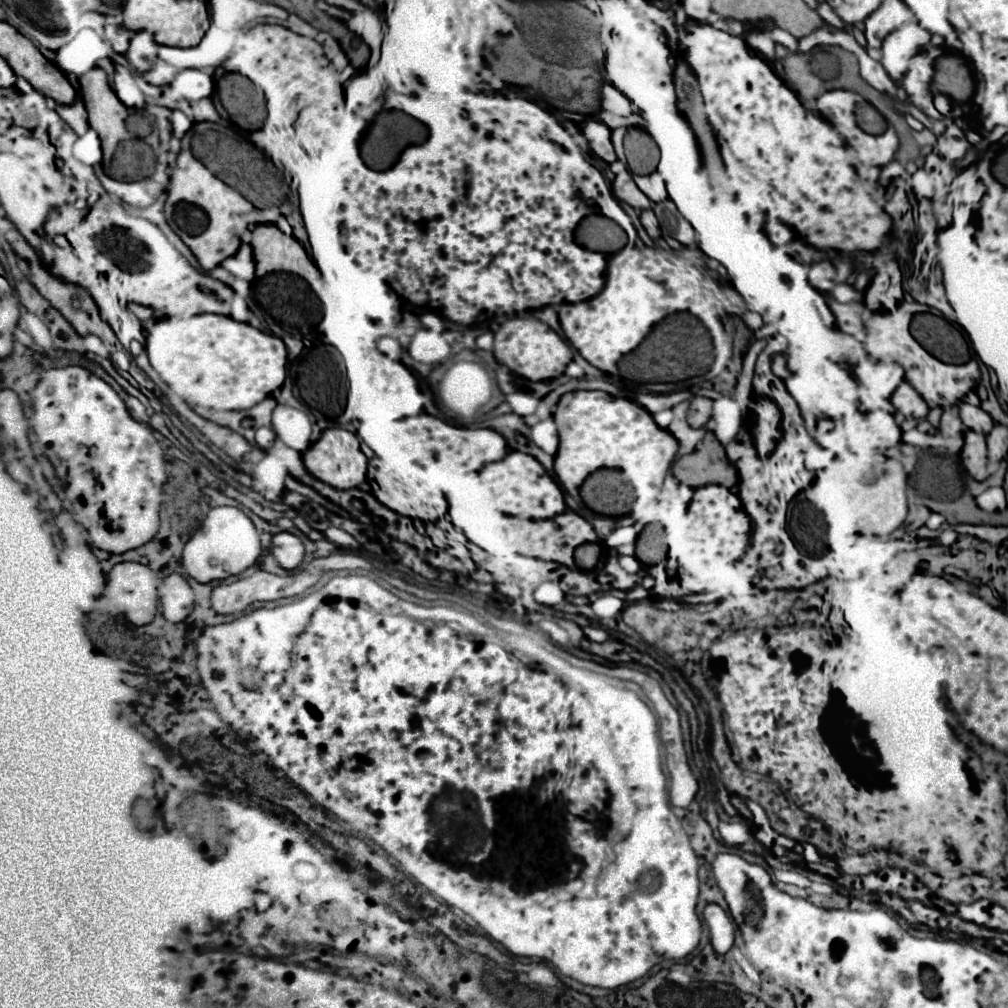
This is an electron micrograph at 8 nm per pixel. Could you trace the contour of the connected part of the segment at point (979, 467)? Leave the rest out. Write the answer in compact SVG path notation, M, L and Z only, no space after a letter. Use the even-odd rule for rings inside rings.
M966 431L960 459L962 459L962 465L968 471L968 475L972 475L976 481L984 481L988 477L988 471L986 471L986 463L988 463L986 437L982 433Z

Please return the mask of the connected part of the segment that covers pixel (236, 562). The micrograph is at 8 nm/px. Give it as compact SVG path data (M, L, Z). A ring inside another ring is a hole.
M214 507L206 515L200 531L196 531L184 547L182 565L190 577L198 583L224 581L232 575L240 575L244 569L256 563L262 553L260 535L254 523L238 507Z

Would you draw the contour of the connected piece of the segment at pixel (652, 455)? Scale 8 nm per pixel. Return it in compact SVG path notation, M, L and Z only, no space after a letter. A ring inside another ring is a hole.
M574 391L562 395L554 421L560 435L554 473L560 485L576 501L580 499L578 489L582 481L602 467L626 471L632 485L662 485L678 453L678 441L674 441L674 435L660 429L644 407L624 397L612 397L604 391Z

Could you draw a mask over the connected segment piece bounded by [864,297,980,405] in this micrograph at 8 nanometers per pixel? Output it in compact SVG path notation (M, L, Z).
M902 299L902 305L898 305L898 309L894 311L886 311L886 313L874 313L870 319L866 319L866 349L870 355L878 357L878 359L888 359L888 361L896 361L904 367L906 371L906 381L910 381L910 385L924 397L924 401L928 405L954 405L958 403L968 391L972 391L976 387L976 383L980 381L980 369L976 361L968 361L966 365L946 365L938 359L934 359L928 351L924 351L918 341L910 335L908 325L914 313L920 311L928 311L926 305L920 305L912 299Z

